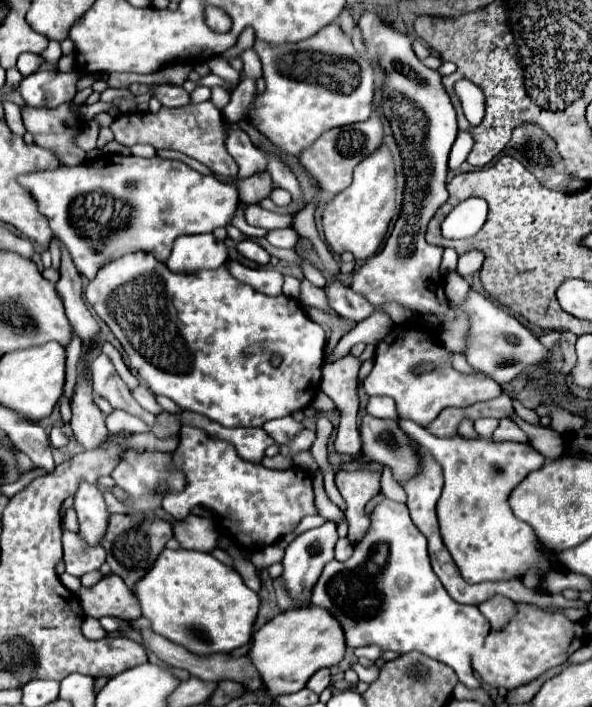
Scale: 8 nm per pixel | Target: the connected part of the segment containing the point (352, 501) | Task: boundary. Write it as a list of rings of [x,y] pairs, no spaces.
[[[340,471],[335,475],[335,486],[347,502],[345,518],[349,522],[349,542],[355,546],[367,534],[371,524],[371,518],[365,514],[365,506],[381,492],[381,472]]]

